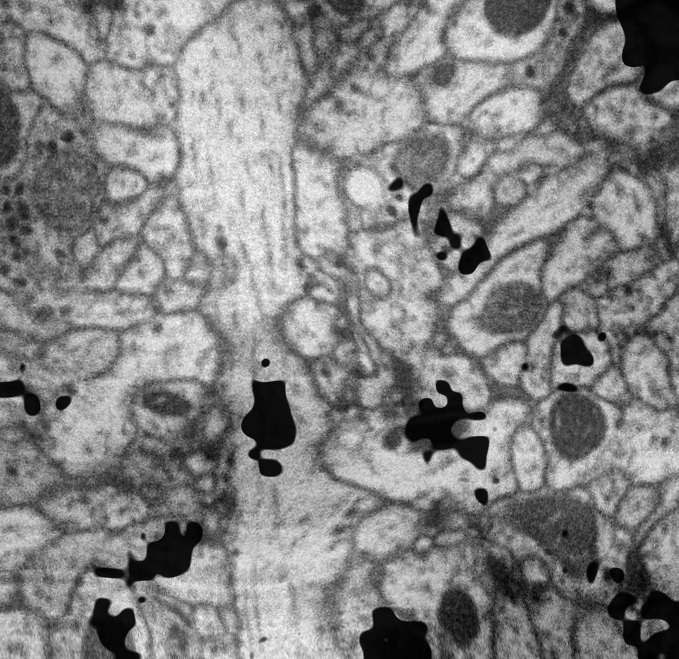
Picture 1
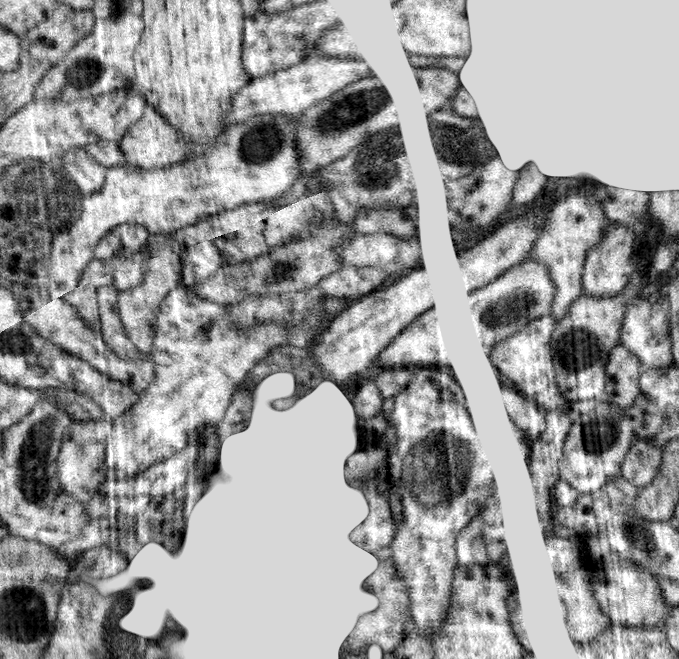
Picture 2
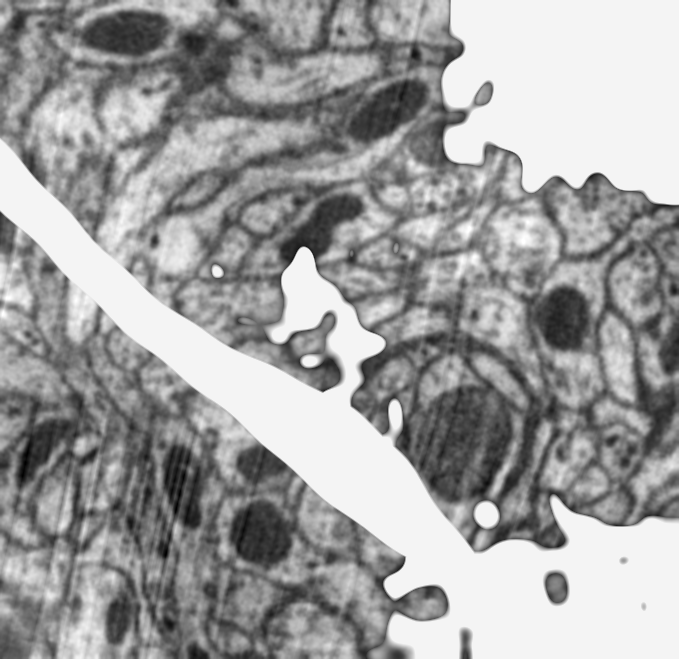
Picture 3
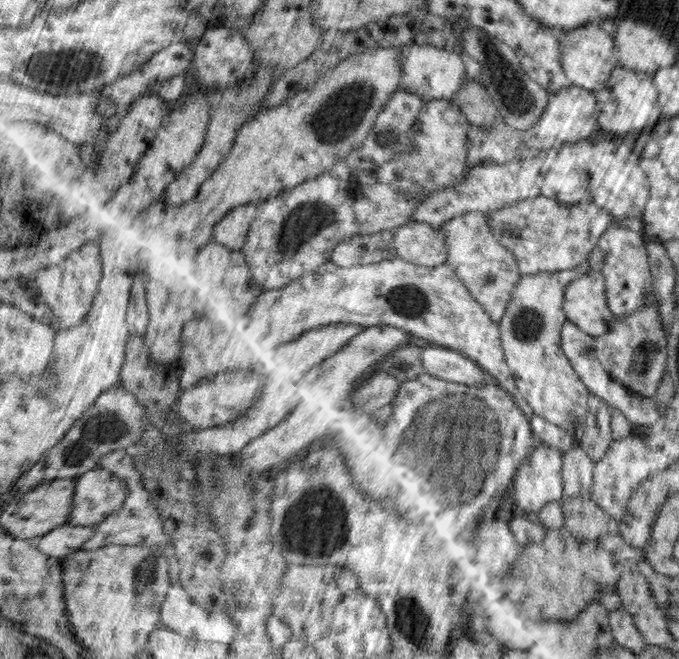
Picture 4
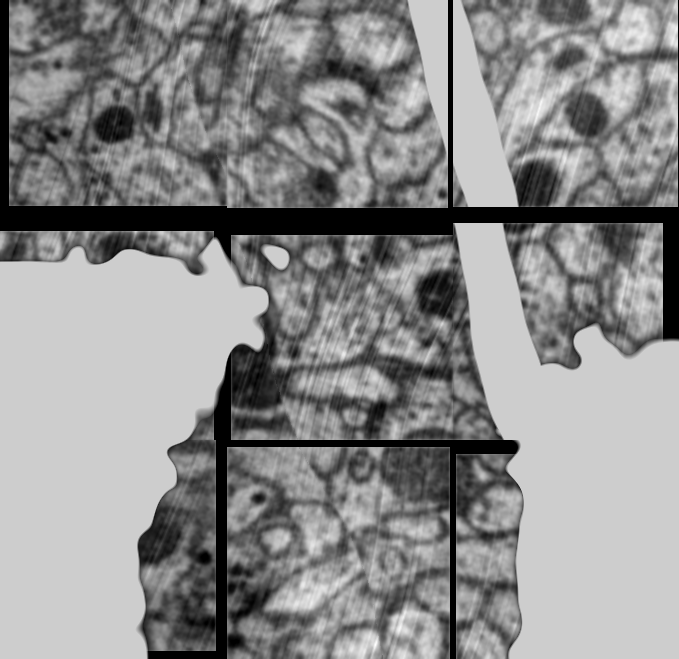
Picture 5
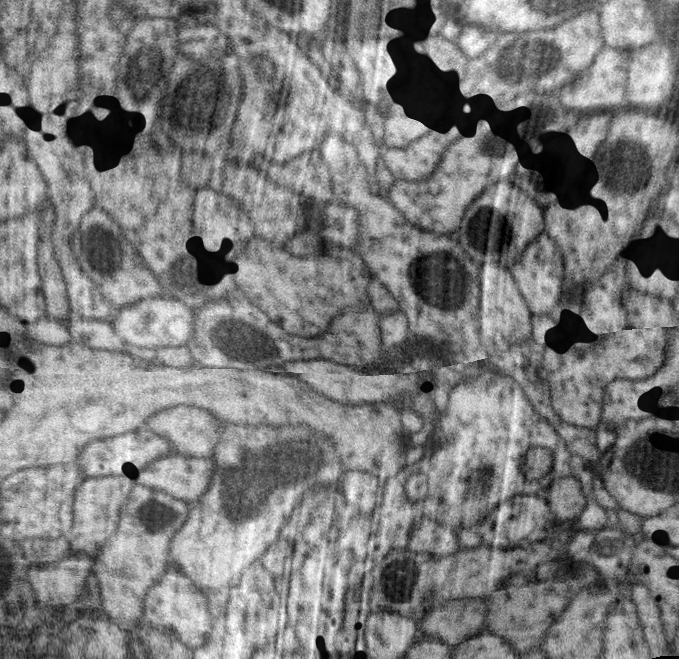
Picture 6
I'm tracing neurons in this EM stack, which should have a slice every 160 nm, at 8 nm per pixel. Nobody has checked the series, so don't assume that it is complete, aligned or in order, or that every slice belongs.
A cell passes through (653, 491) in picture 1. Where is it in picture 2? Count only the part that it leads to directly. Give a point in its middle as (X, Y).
(657, 503)

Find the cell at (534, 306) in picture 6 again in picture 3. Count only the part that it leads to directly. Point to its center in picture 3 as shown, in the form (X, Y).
(635, 284)

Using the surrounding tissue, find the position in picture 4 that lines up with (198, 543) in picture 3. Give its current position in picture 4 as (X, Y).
(234, 539)

